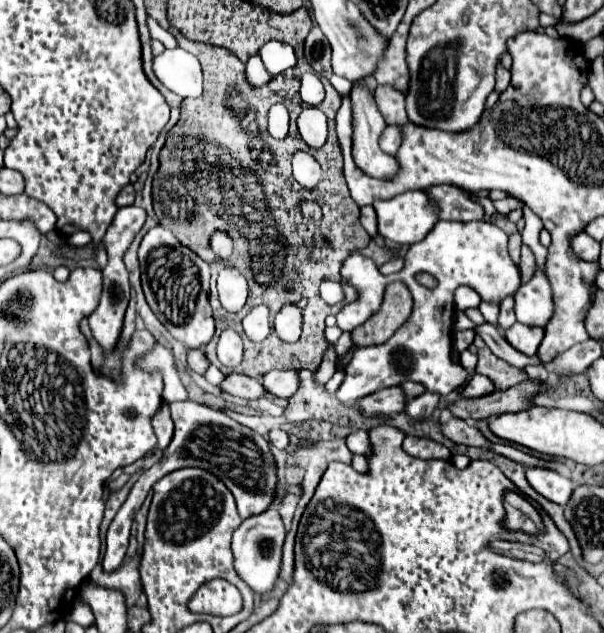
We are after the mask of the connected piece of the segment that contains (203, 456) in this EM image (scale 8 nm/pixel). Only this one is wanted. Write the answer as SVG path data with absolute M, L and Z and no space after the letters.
M191 400L175 402L175 432L173 432L171 444L165 448L163 458L139 476L129 498L125 500L125 504L117 512L115 520L111 522L109 532L107 532L107 552L101 560L103 572L115 572L121 566L125 550L127 550L129 530L131 530L135 512L145 502L151 486L165 474L185 468L185 466L203 468L207 472L213 472L219 480L223 480L225 486L235 496L237 510L243 518L265 512L273 500L273 490L275 490L277 478L275 478L275 462L269 452L267 440L263 436L255 434L253 430L237 424L235 420L231 420L227 414L223 414L217 408L209 408L205 404L197 404Z

